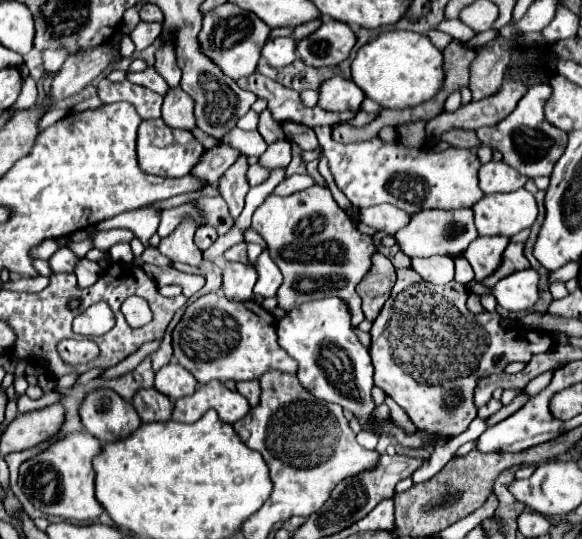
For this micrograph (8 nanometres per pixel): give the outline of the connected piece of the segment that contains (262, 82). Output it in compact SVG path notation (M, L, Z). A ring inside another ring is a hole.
M250 74L238 80L238 86L242 90L254 92L258 98L268 100L268 108L274 114L278 122L294 120L298 124L316 128L316 126L334 126L338 122L346 122L354 118L356 112L328 112L322 108L306 108L300 100L300 94L292 88L282 86L280 82L274 82L262 74Z

